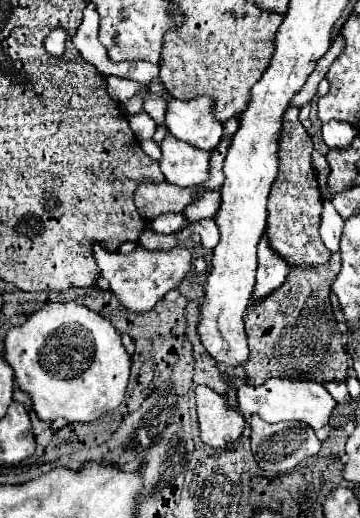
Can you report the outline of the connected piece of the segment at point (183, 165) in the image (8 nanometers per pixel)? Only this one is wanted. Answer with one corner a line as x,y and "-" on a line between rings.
166,134
160,148
160,170
170,184
180,188
196,188
208,180
210,152
198,150
172,134

